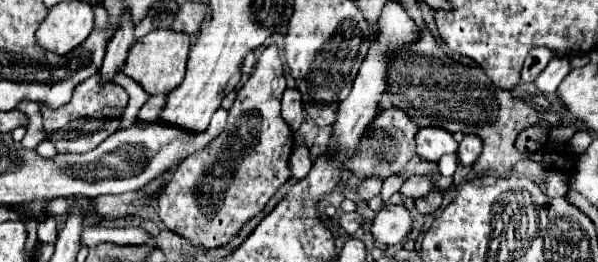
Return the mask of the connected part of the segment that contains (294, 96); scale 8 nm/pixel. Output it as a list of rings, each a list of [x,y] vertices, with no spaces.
[[[287,89],[283,99],[281,99],[281,117],[285,123],[297,131],[301,121],[303,121],[303,105],[301,105],[301,95],[297,89]]]

